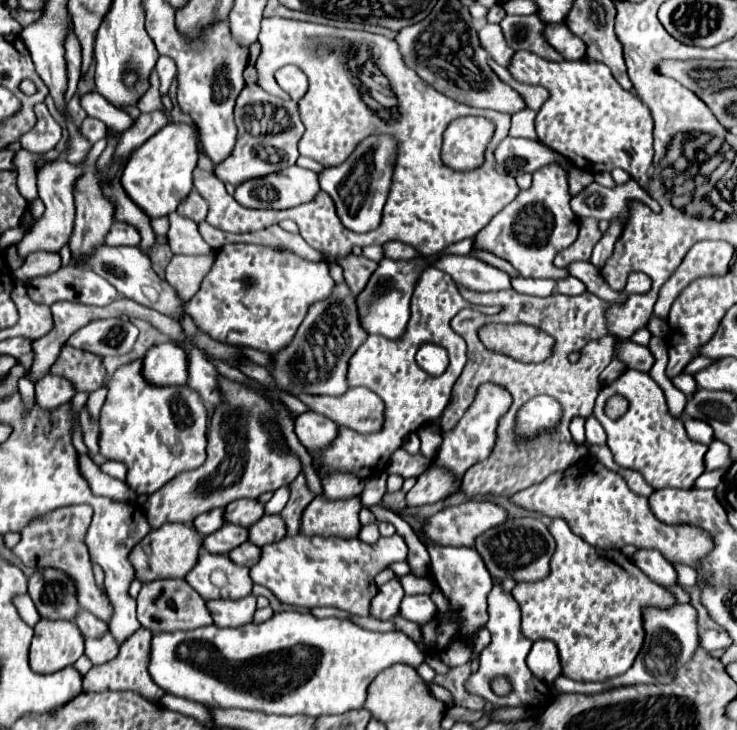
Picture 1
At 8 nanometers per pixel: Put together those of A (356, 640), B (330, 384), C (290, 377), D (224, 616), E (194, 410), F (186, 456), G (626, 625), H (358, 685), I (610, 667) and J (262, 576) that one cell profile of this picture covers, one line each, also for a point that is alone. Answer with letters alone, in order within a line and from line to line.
A H
B C
D
E F
G I
J

